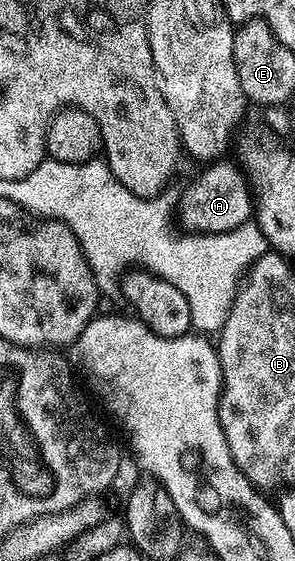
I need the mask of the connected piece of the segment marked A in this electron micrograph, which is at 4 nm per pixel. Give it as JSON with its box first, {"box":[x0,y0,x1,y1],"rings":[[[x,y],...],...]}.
{"box":[178,159,253,233],"rings":[[[228,159],[212,161],[207,169],[187,190],[178,204],[178,212],[192,233],[228,233],[248,224],[253,217],[253,186],[248,174],[243,173]]]}

